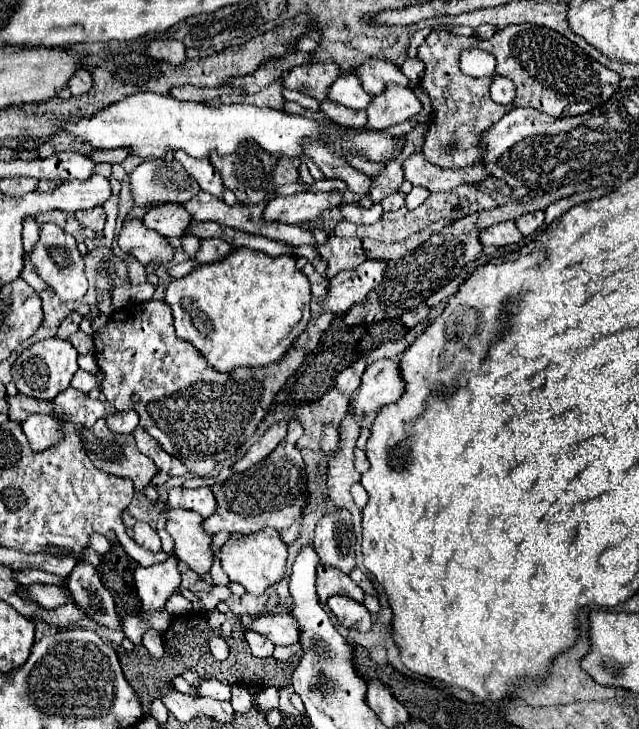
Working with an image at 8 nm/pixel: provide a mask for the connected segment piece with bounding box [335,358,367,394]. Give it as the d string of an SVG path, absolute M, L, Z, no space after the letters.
M359 358L355 364L351 364L349 368L345 368L337 378L335 378L335 386L341 390L341 392L355 392L359 388L359 382L361 382L361 374L367 366L367 360L365 358Z

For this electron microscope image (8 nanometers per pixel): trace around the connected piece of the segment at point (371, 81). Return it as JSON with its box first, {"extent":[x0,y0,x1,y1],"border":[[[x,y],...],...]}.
{"extent":[357,60,409,94],"border":[[[385,60],[363,62],[357,70],[357,76],[359,76],[359,82],[361,82],[361,86],[367,94],[381,94],[383,86],[387,82],[393,82],[393,84],[399,84],[399,86],[409,84],[409,80],[401,74],[401,70],[395,64],[385,62]]]}

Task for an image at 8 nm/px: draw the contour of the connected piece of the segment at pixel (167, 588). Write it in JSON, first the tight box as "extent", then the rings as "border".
{"extent":[133,556,181,612],"border":[[[169,556],[167,562],[149,568],[137,568],[133,572],[137,596],[141,598],[141,608],[145,612],[159,612],[165,608],[167,598],[177,592],[181,584],[181,574],[175,568],[175,558]]]}

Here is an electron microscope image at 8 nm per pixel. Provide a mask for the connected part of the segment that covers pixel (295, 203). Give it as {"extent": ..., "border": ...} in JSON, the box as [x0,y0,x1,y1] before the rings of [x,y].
{"extent":[263,192,343,224],"border":[[[301,192],[293,196],[281,196],[269,200],[263,210],[263,220],[283,224],[303,224],[305,220],[317,220],[321,212],[337,208],[343,202],[341,192]]]}

